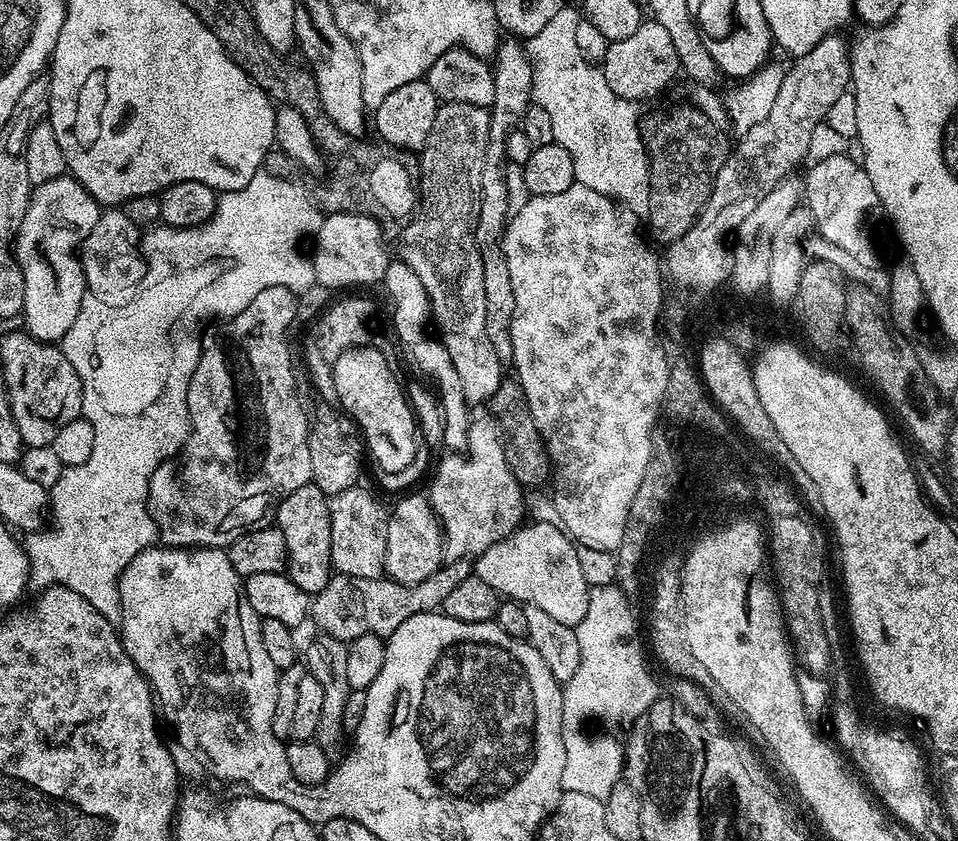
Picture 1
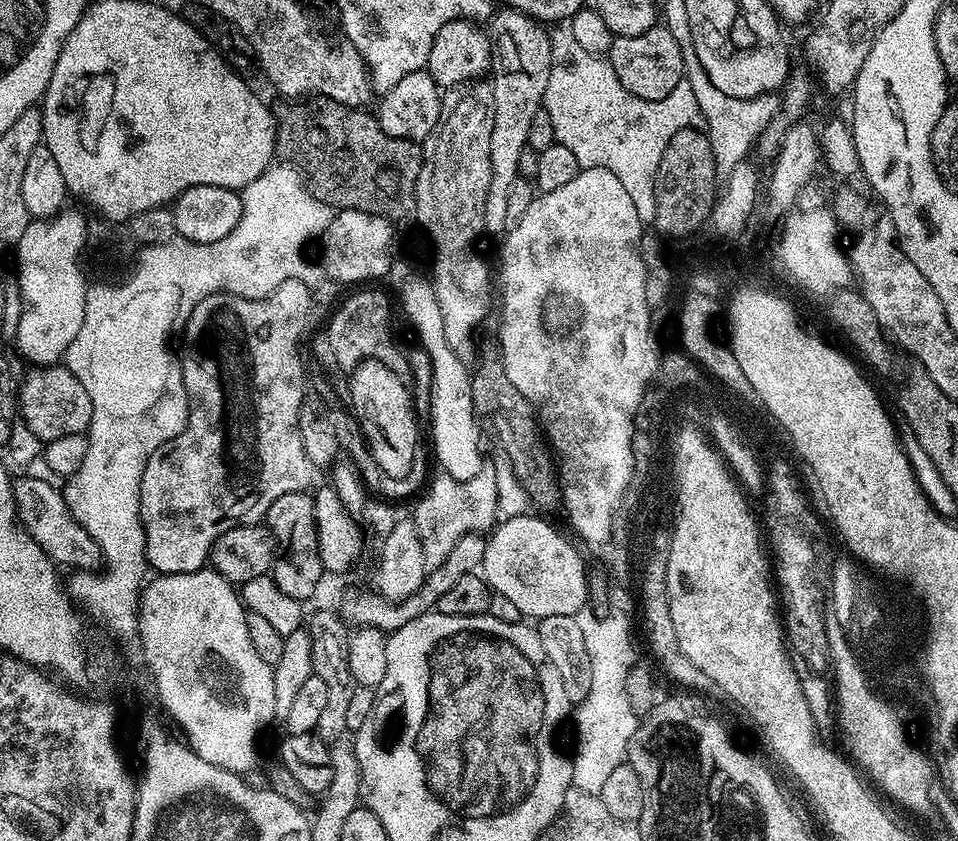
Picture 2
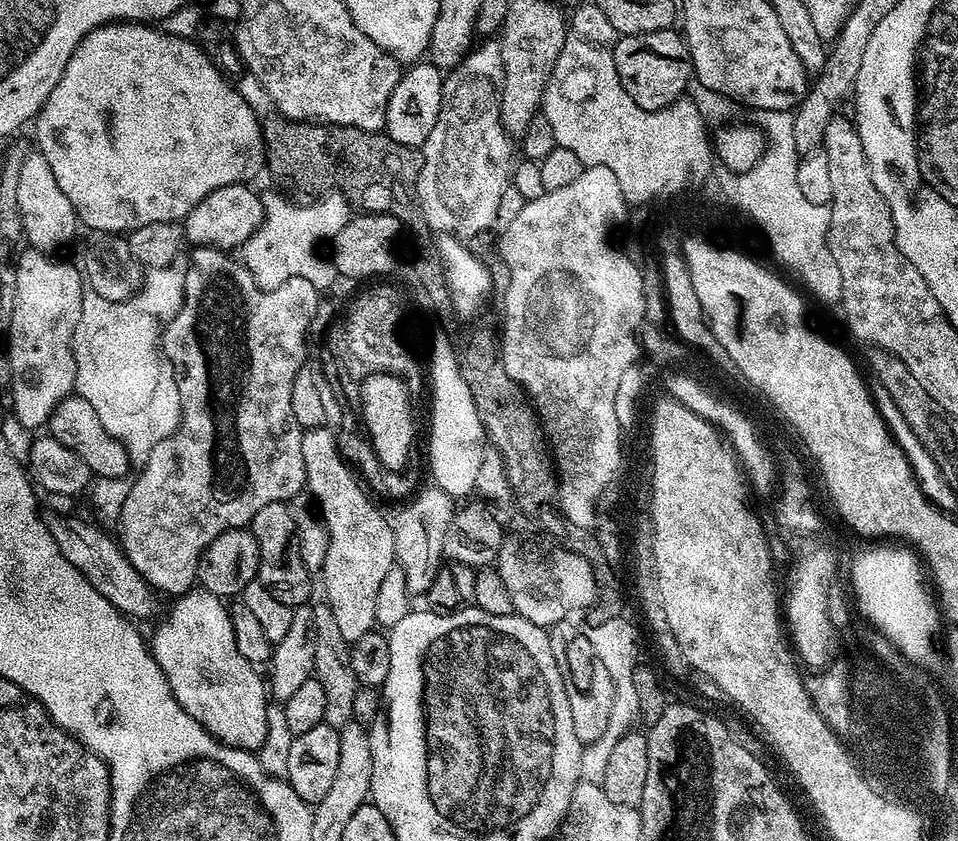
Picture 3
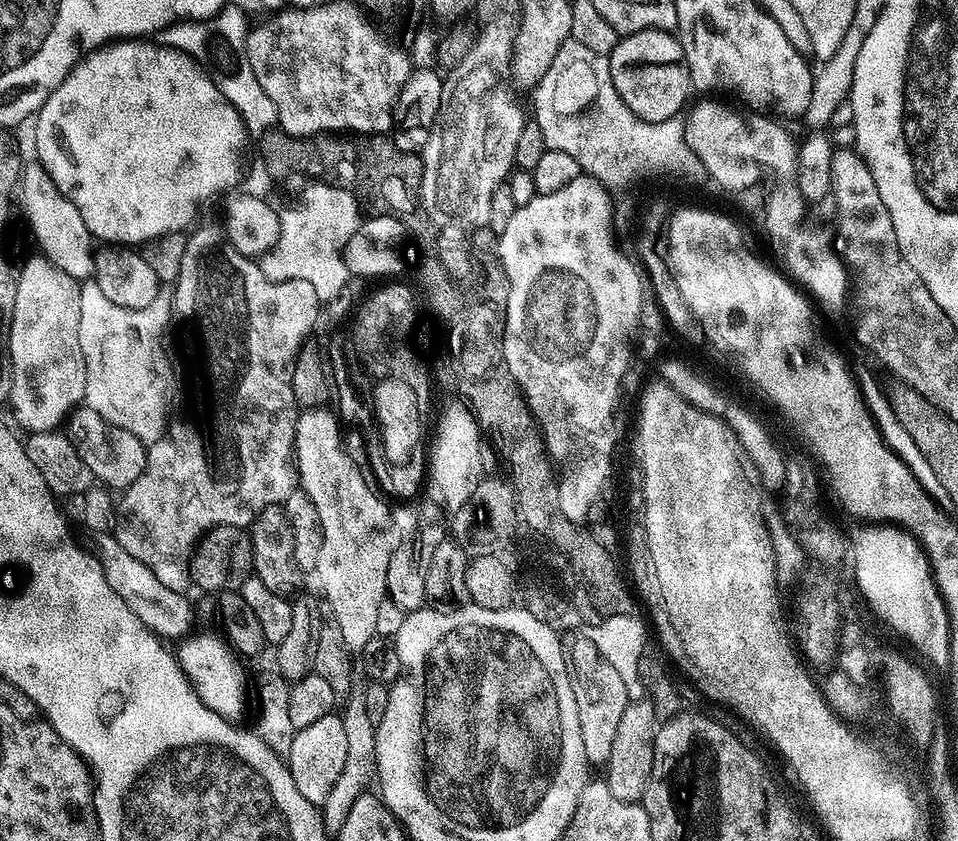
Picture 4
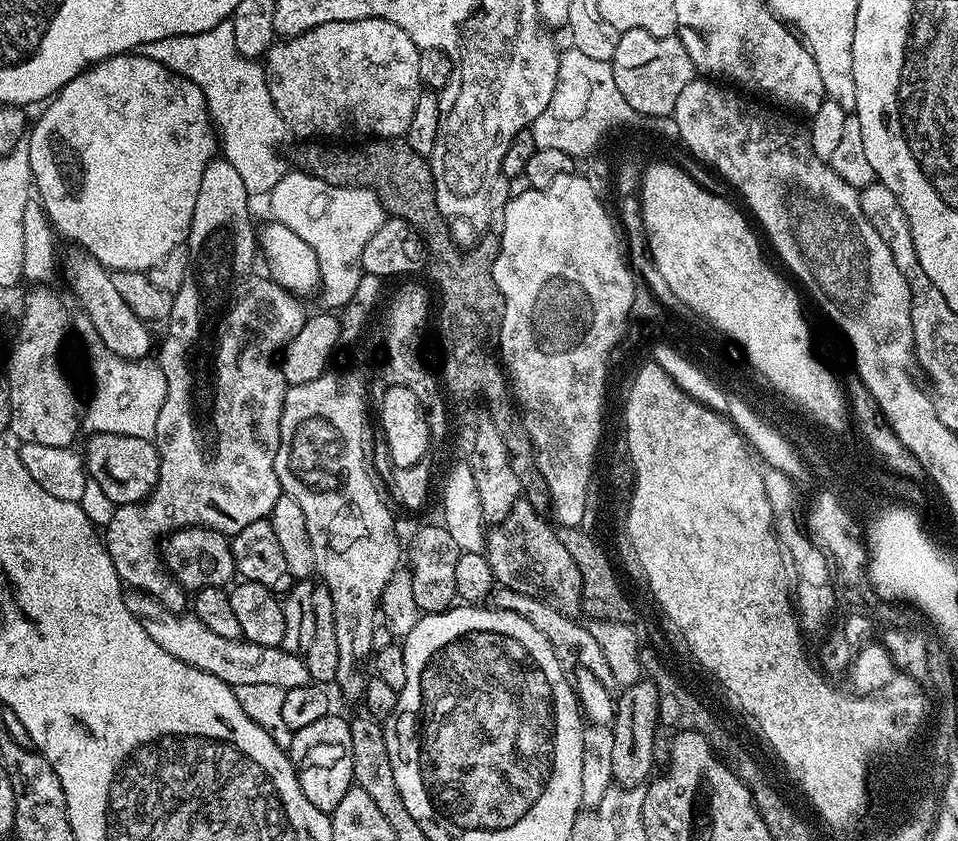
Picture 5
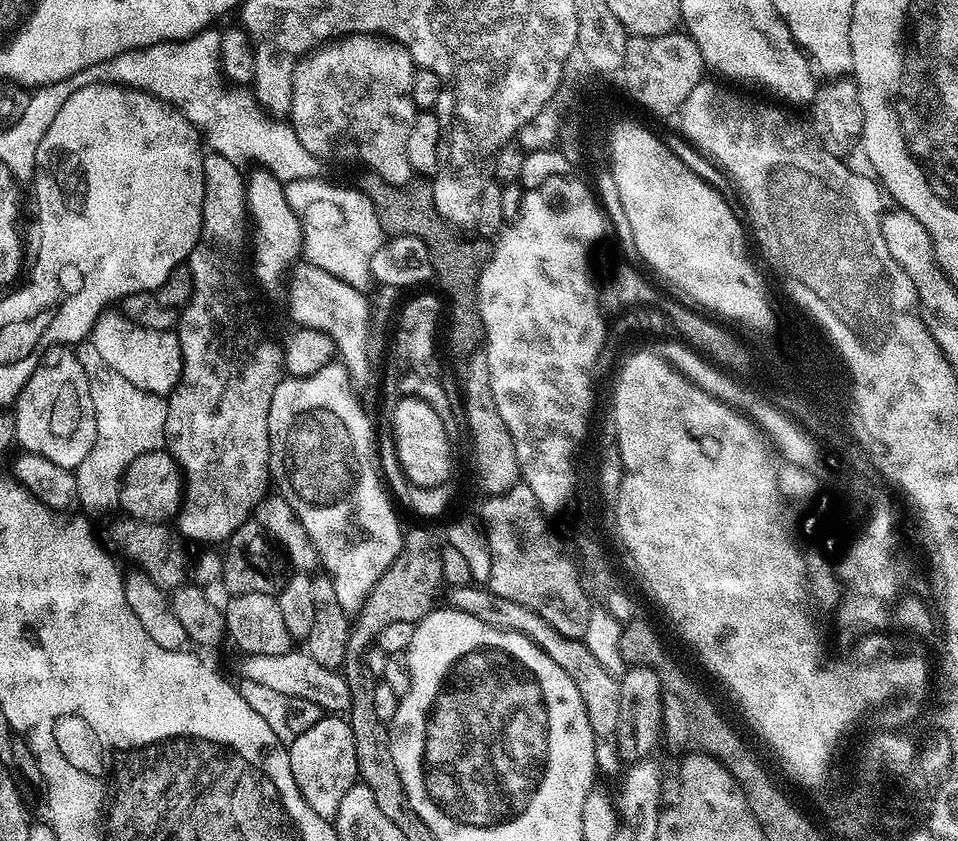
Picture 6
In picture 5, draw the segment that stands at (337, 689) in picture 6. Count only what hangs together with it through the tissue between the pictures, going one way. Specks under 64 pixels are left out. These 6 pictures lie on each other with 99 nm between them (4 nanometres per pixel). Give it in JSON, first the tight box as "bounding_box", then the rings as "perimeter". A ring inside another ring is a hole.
{"bounding_box":[126,591,310,690],"perimeter":[[[129,591],[126,599],[128,609],[140,619],[146,634],[150,634],[150,638],[154,638],[154,642],[158,642],[158,646],[162,646],[166,654],[174,654],[174,658],[206,674],[214,674],[214,678],[231,684],[233,688],[265,683],[287,690],[310,683],[305,657],[295,651],[285,650],[283,647],[258,646],[243,638],[239,640],[222,638],[214,634],[214,630],[210,630],[195,614],[166,610],[147,592]]]}

